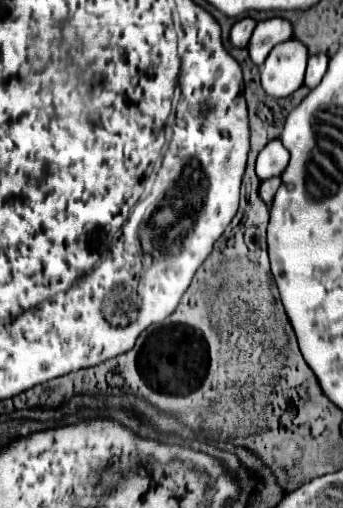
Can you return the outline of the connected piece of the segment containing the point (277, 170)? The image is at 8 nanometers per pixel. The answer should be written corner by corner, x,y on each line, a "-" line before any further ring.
270,140
266,148
256,158
256,174
260,180
270,178
270,176
280,176
282,170
286,168
290,156
288,150
282,146
280,140

